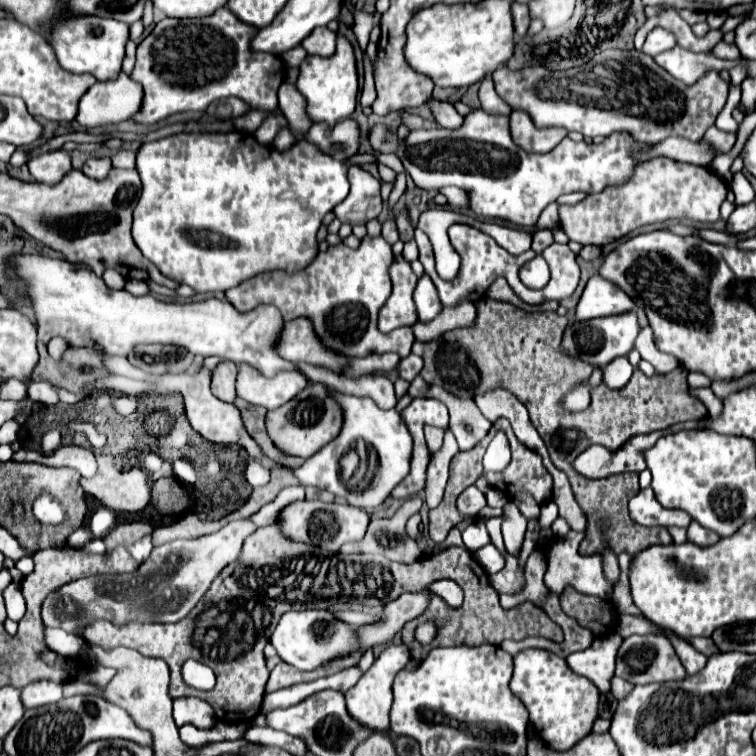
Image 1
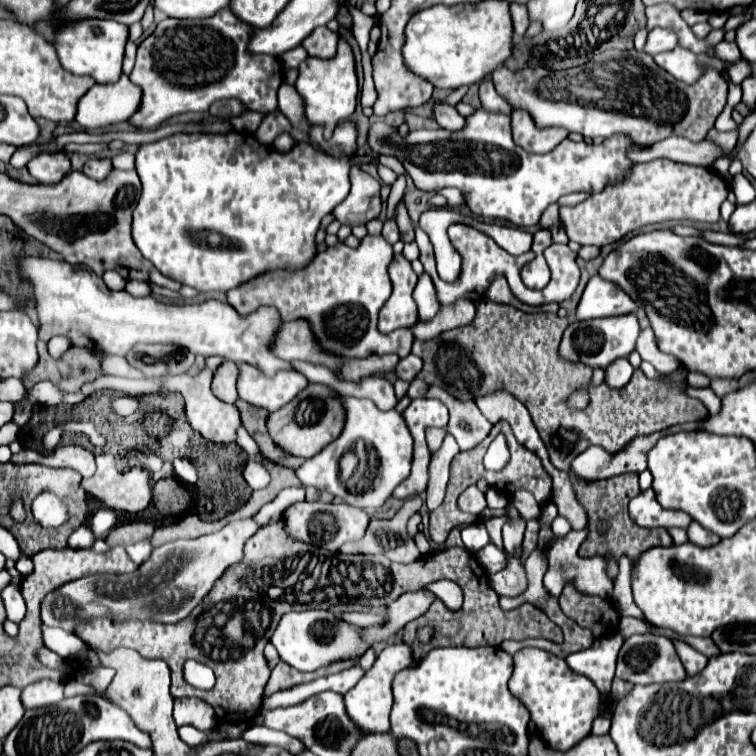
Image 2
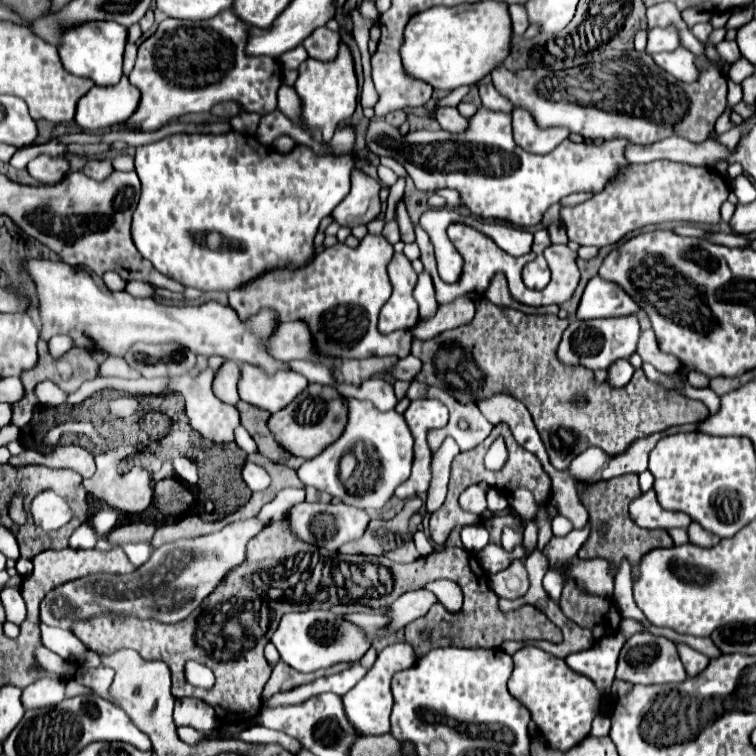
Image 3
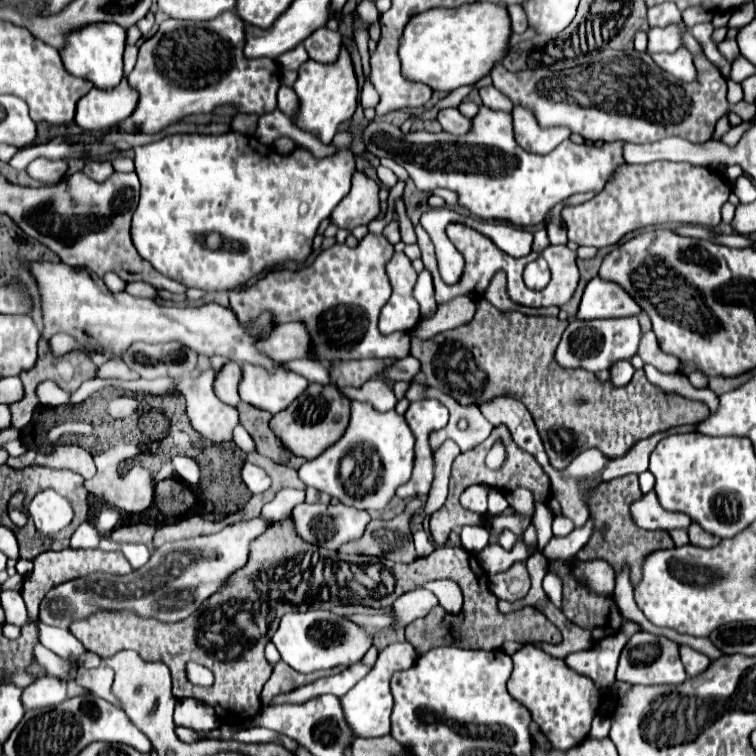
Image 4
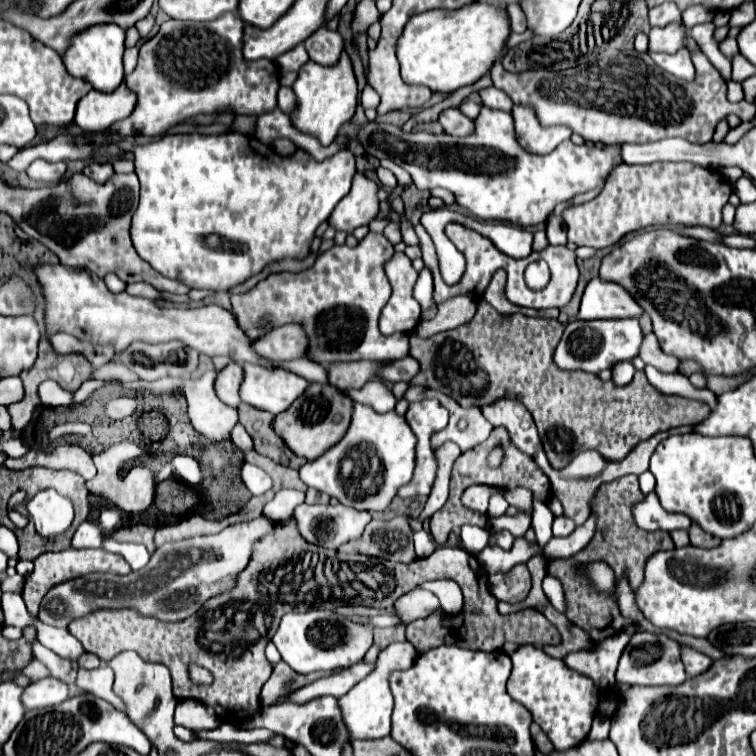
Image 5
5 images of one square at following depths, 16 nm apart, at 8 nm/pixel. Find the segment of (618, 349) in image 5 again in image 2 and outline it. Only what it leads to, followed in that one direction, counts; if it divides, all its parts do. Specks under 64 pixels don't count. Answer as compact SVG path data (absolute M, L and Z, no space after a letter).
M624 314L624 316L616 316L616 318L614 316L594 318L594 320L586 320L586 322L572 322L568 326L568 330L564 332L564 338L560 344L560 354L566 360L574 360L574 362L578 356L580 362L584 362L592 368L606 368L616 358L628 356L634 350L638 334L640 334L640 326L636 320L636 314Z

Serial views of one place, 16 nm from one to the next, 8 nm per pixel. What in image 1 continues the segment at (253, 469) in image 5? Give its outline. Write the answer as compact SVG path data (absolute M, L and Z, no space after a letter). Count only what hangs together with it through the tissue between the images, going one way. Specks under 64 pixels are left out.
M253 462L253 464L247 465L244 477L256 488L256 486L262 486L262 484L266 484L270 480L270 472L266 468L262 468L260 464Z

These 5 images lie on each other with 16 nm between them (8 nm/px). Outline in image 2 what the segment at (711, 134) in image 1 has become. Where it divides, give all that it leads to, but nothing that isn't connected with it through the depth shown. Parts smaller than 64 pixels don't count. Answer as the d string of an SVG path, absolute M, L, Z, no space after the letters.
M716 128L706 136L706 140L712 140L718 148L728 148L728 152L736 146L736 140L738 140L738 130L734 132L718 132Z

